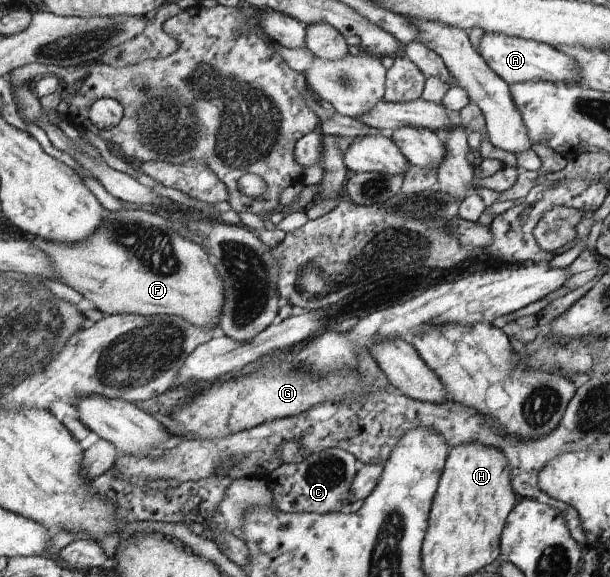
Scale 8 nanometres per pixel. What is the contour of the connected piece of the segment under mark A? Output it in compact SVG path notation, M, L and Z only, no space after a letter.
M484 33L477 47L483 59L510 86L526 81L550 81L553 83L581 84L580 62L557 48L536 41L507 37L503 34Z

